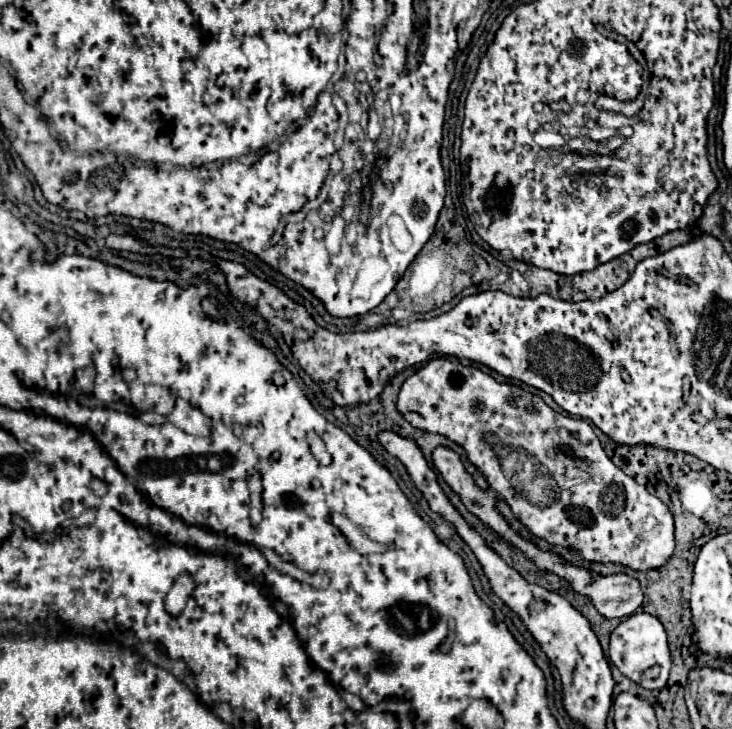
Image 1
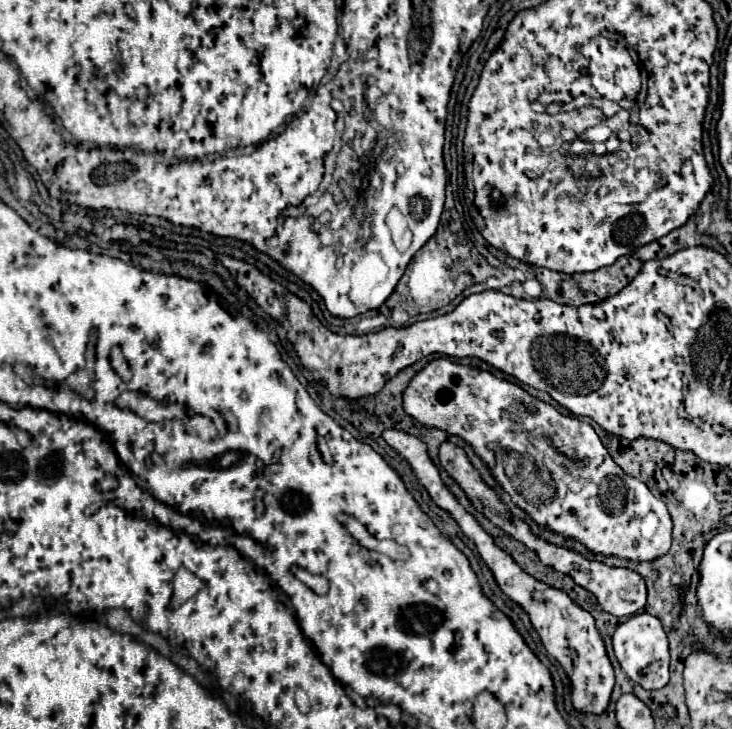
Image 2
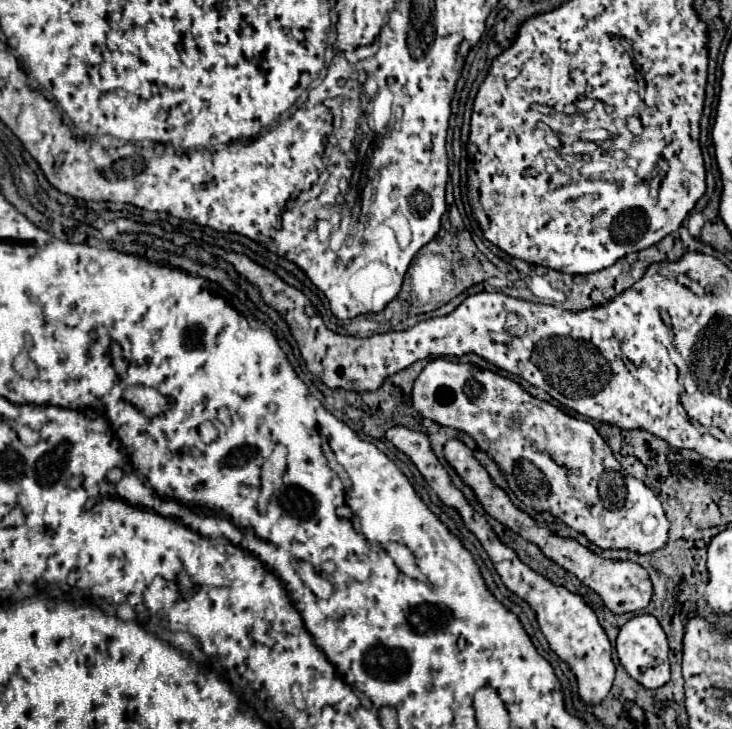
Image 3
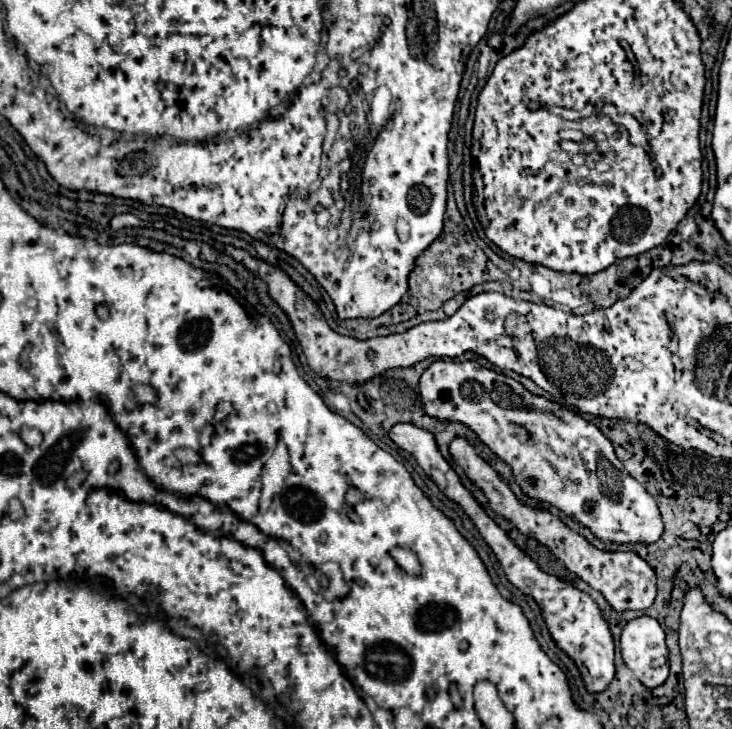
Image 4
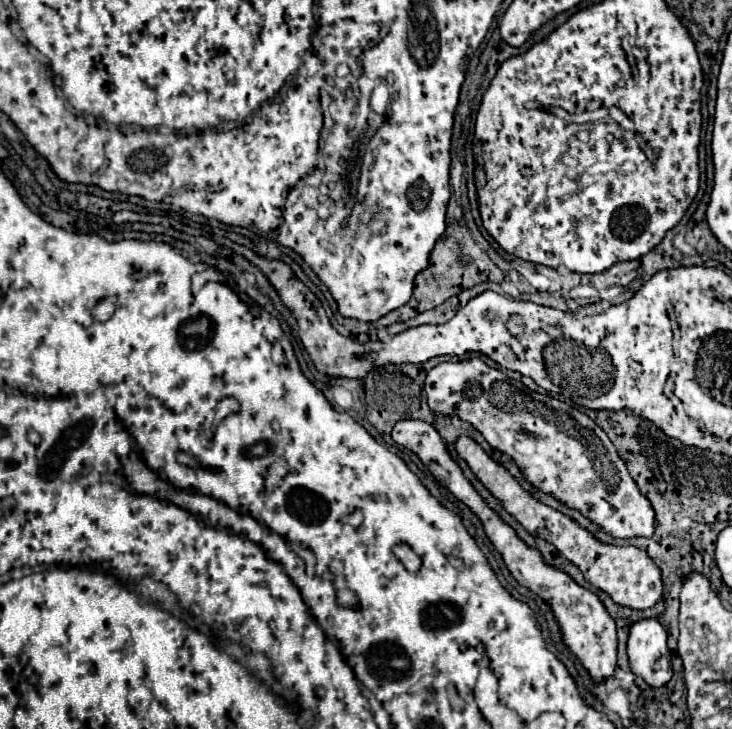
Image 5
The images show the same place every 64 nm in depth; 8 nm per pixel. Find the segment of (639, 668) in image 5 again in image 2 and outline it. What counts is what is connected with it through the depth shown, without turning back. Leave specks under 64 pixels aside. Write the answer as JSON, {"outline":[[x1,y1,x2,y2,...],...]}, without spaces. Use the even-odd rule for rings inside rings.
{"outline":[[640,612,632,618,628,618,624,624,620,624,612,636,612,646,614,646,614,656,624,670,624,674,638,682,646,690,656,690,663,688,670,679,670,654,669,642,666,638,666,632,660,624,658,618,652,614],[642,656,650,656,650,666,645,672,642,672]]}

